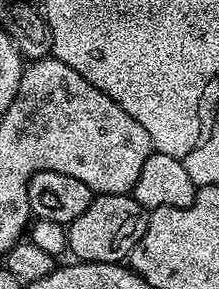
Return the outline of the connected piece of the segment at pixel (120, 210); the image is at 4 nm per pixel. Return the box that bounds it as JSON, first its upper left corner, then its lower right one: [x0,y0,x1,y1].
[66,194,148,263]

